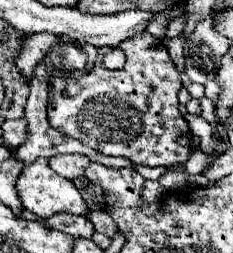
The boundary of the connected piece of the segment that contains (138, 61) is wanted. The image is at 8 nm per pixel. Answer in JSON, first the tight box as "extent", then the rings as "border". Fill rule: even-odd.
{"extent":[47,33,191,167],"border":[[[137,33],[131,39],[123,41],[119,49],[125,53],[127,63],[121,71],[109,71],[103,67],[101,59],[107,53],[105,47],[97,49],[95,67],[81,77],[49,77],[49,105],[47,115],[55,129],[61,133],[79,139],[87,147],[103,155],[123,155],[137,165],[159,167],[159,165],[183,165],[191,155],[191,131],[187,121],[179,113],[177,93],[183,87],[181,75],[169,59],[165,43],[153,35]]]}

